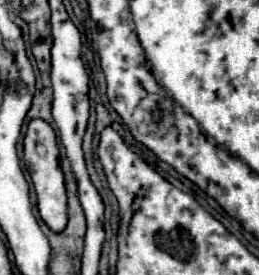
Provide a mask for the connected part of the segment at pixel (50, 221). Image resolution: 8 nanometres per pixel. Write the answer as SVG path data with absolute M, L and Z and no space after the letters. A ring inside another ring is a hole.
M32 119L26 129L24 137L24 163L30 173L30 179L36 189L38 197L38 211L44 223L52 231L62 231L68 223L66 217L66 189L64 189L64 175L58 163L58 145L56 145L56 133L44 119ZM56 149L56 151L54 151Z

